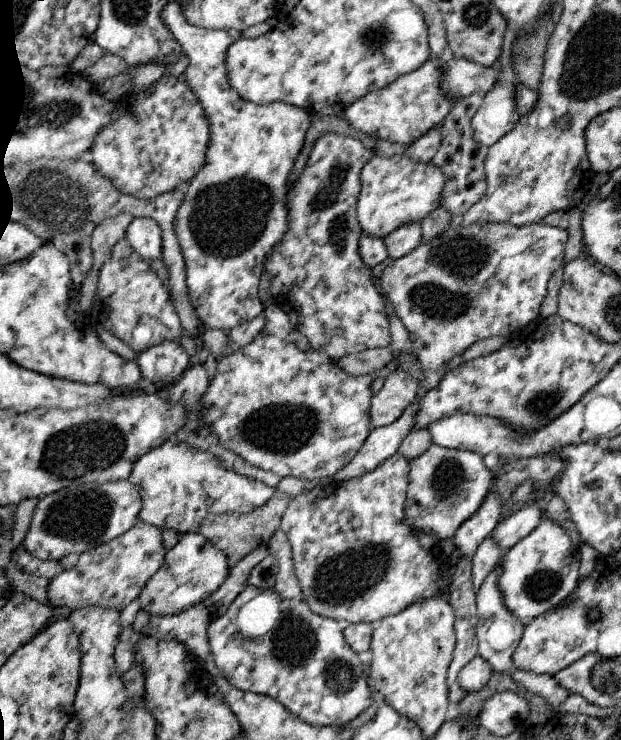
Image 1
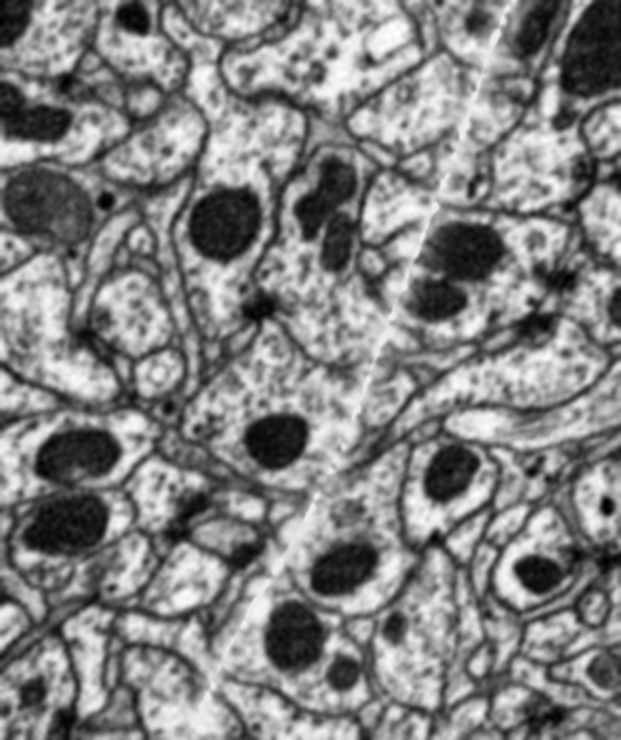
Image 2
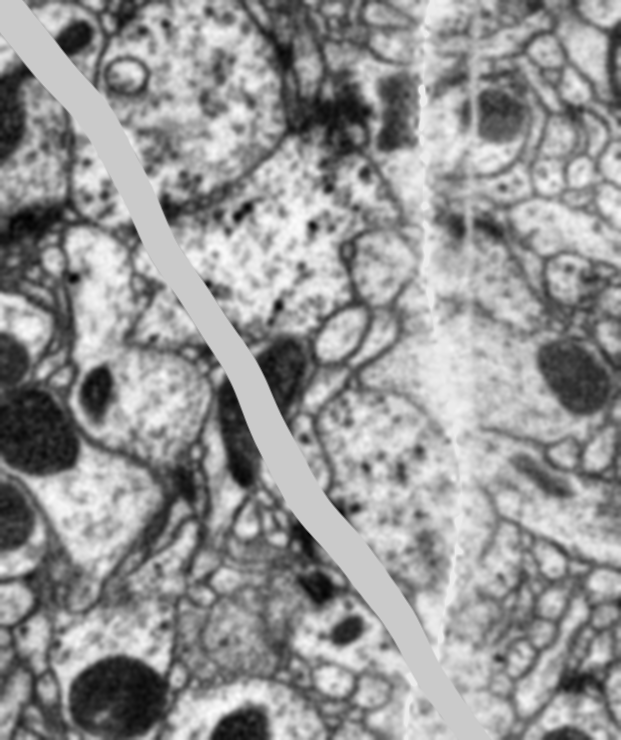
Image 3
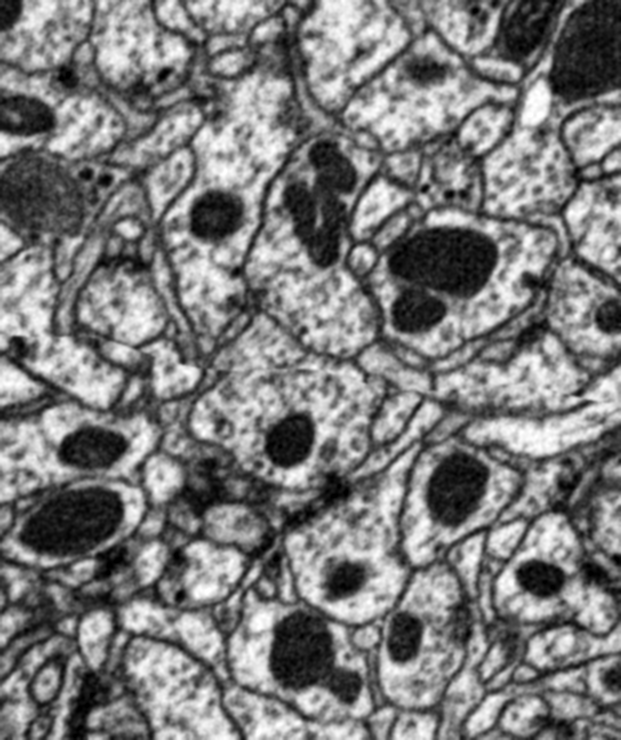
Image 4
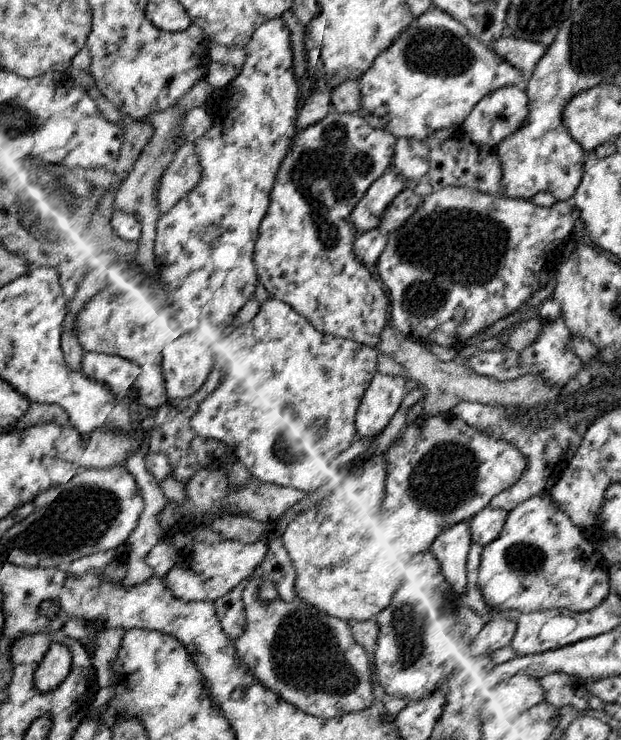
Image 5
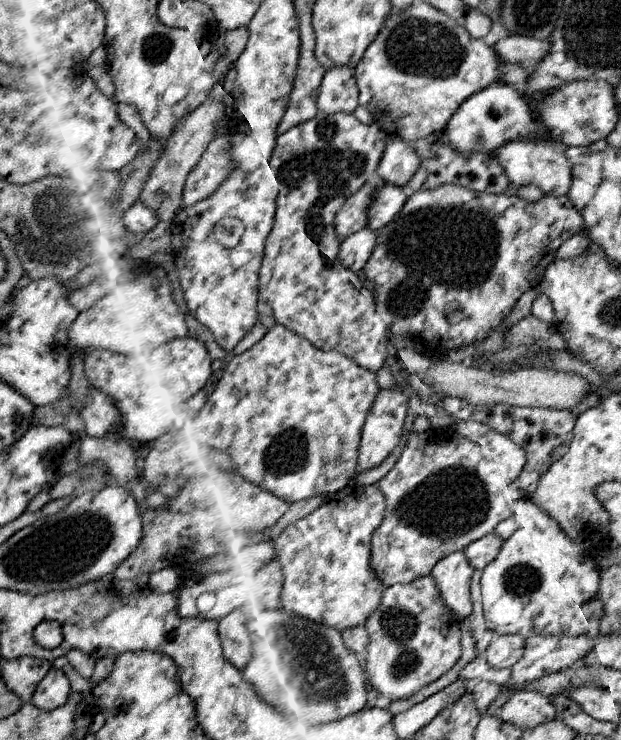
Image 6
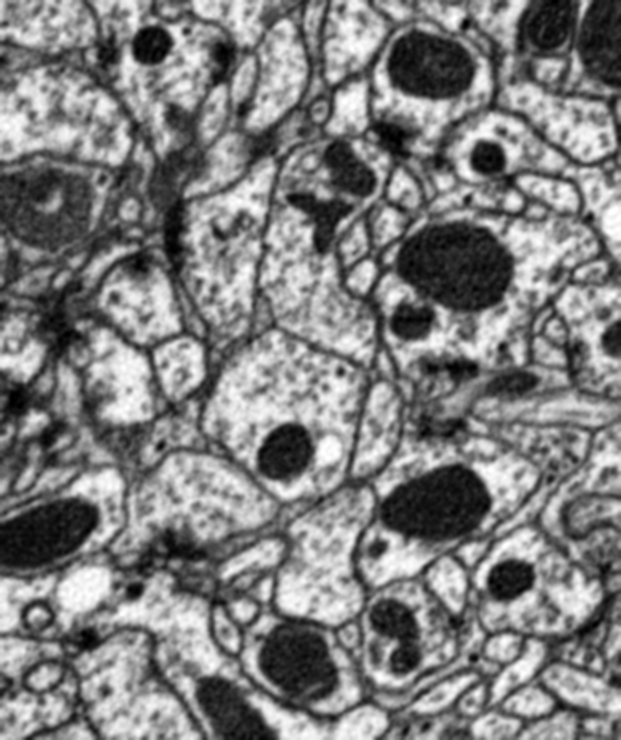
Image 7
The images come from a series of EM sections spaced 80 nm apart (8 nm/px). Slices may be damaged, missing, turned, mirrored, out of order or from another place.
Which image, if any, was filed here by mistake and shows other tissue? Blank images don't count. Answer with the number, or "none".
3

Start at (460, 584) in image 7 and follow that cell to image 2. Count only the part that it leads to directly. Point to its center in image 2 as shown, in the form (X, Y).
(461, 544)

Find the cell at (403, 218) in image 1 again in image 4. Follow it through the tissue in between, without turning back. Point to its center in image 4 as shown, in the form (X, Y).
(385, 198)

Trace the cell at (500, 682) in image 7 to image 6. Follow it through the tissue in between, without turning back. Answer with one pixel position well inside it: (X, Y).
(545, 655)

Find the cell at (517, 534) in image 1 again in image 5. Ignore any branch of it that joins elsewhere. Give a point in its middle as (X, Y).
(486, 526)

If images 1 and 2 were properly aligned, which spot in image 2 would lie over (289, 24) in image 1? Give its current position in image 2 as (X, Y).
(286, 31)

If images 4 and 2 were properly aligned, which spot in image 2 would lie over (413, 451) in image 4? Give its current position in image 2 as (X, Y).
(406, 443)

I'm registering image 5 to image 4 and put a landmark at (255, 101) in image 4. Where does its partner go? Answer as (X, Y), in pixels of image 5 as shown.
(253, 105)

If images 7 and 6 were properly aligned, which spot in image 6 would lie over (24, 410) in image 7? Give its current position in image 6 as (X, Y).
(34, 430)

